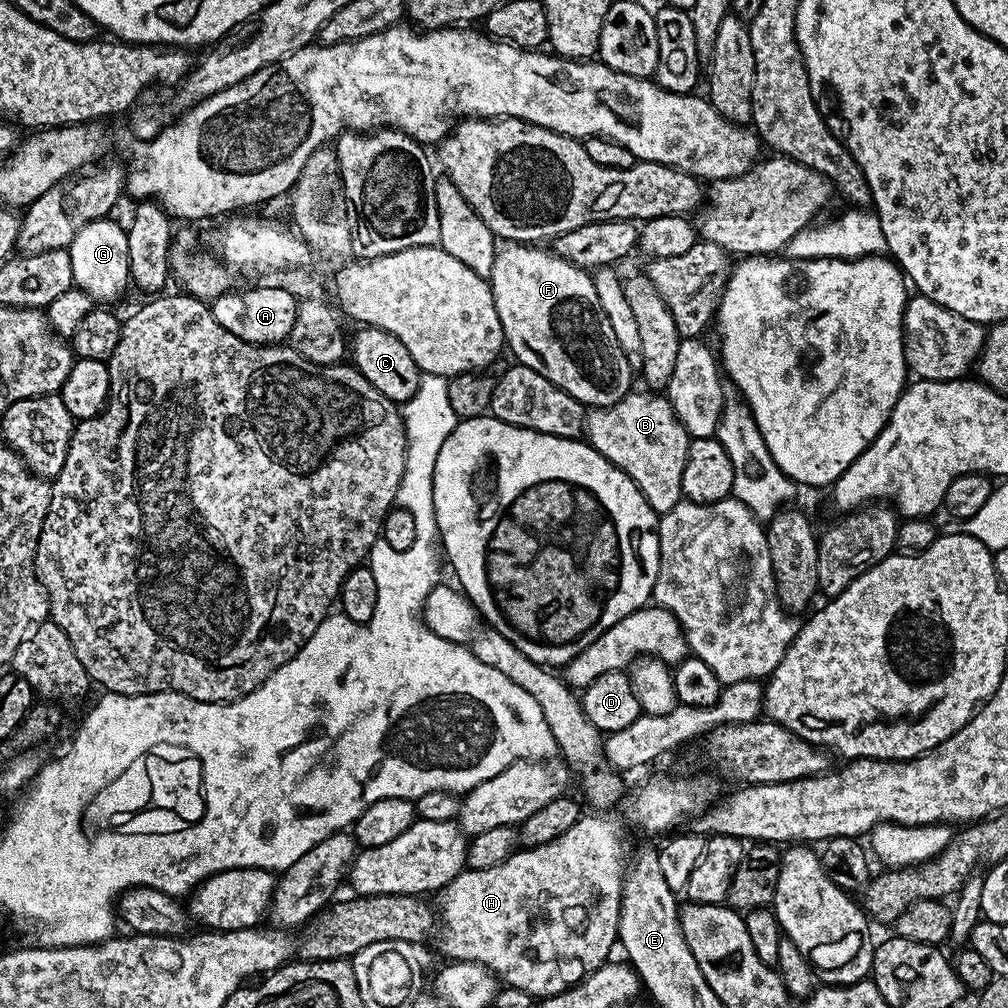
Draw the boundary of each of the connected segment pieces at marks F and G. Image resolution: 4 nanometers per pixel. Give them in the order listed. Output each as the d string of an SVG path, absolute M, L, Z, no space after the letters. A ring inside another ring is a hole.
M508 242L497 247L490 283L494 294L494 306L498 310L498 318L502 322L507 351L509 353L512 351L519 363L538 370L538 374L542 374L550 382L554 382L554 386L566 390L566 394L570 394L574 399L579 400L581 404L592 408L609 408L609 406L617 404L621 398L633 391L632 376L634 376L634 370L630 366L626 354L622 354L622 346L618 346L618 338L614 338L614 330L610 330L610 322L606 322L606 314L602 314L591 275L585 269L566 262L564 258L553 254L547 247L544 249L544 246L533 246L528 242Z
M112 218L95 220L74 238L74 242L67 247L72 267L72 283L81 288L87 296L96 302L112 302L115 296L120 295L124 287L129 287L128 274L128 234L123 227L120 228Z

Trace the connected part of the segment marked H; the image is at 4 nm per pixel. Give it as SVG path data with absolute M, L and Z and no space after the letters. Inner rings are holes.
M588 814L581 815L578 822L574 822L574 826L570 826L570 830L566 830L566 834L562 834L558 838L554 838L554 842L546 842L542 846L537 848L524 848L523 850L517 850L513 852L510 858L506 858L506 862L498 862L498 866L490 866L490 870L474 870L468 868L463 872L459 872L456 877L441 888L438 893L438 899L440 899L440 908L438 904L438 936L440 932L440 952L445 957L445 961L451 962L454 960L465 960L466 962L478 962L484 964L490 971L496 973L497 977L502 978L503 983L509 988L517 988L518 990L526 990L533 998L543 998L546 996L553 996L559 992L564 992L568 988L573 988L576 984L580 983L589 972L592 972L595 968L601 968L603 964L609 959L608 956L612 952L612 947L615 949L618 944L618 922L620 921L620 899L622 898L622 886L624 885L624 874L626 871L626 860L623 860L624 856L624 828L618 821L612 817L612 814L592 814L596 816L588 816Z

